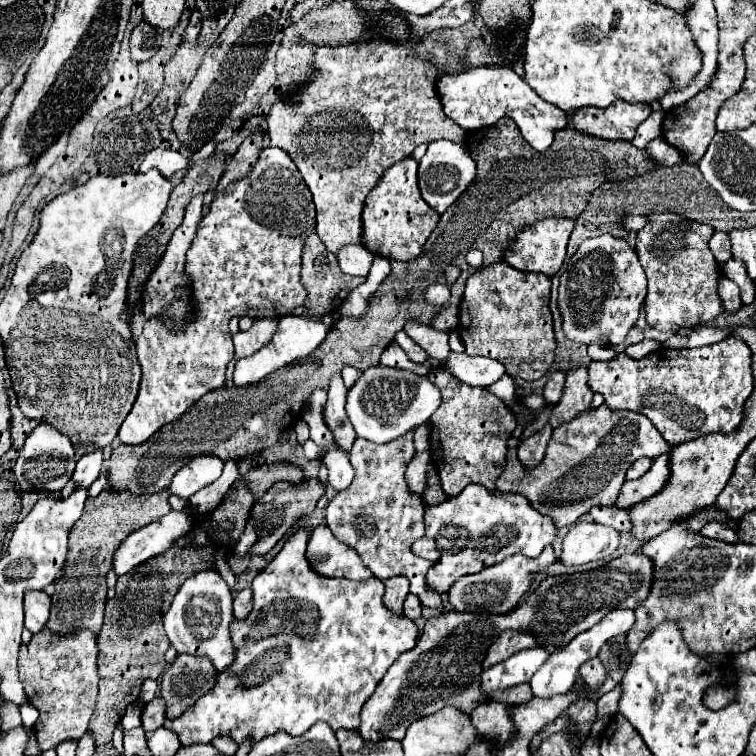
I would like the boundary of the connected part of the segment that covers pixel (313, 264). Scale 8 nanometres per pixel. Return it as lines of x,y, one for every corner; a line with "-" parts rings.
311,233
305,241
305,247
303,247
303,269
301,269
301,283
303,287
307,289
307,301
305,301
305,307
317,315
317,317
323,317
327,313
333,313
337,311
337,307
343,303
343,299
347,297
349,291
353,291
357,285
363,283
361,277
351,277
351,275
345,275
341,269
339,269
339,261
333,253
327,253
325,245
319,241
317,233

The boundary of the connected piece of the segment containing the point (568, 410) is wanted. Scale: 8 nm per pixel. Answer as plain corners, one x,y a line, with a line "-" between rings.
577,366
577,369
566,374
565,391
561,401
551,411
551,427
559,427
563,423
573,421
573,417
591,411
593,391
588,383
588,369

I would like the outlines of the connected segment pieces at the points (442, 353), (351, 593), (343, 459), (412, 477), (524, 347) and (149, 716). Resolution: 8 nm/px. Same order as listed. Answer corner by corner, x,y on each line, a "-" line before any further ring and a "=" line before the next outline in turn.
413,319
405,323
403,331
407,335
411,335
413,341
417,341
427,351
427,355
433,359
447,359
447,355
451,353
447,331
443,333
431,325
423,325
423,323
413,321
=
299,529
297,533
293,533
283,549
273,557
273,561
263,569
259,571
259,575
253,579
253,609
249,613
249,617
245,619
233,619
231,623
231,641
233,641
233,647
235,647
235,659
233,663
217,673
217,681
213,685
213,689
209,689
193,707
189,707
183,715
179,715
177,719
171,721
171,729
179,735
179,741
181,745
195,745
195,743
211,743
215,737
231,737
237,745
241,745
245,739
251,741
251,745
257,745
263,737
269,737
269,735
275,735
279,731
285,731
289,735
303,735
311,725
315,725
317,721
325,721
331,725
333,731
345,727
345,729
357,729
359,723
361,723
361,709
365,705
365,701
373,695
375,687
379,685
379,681
385,677
387,669
395,663
395,659
413,649
415,643
417,643
417,637
419,637
419,629
417,625
405,617
405,615
397,615
393,613
391,609
385,607
383,603
383,581
379,579
371,579
371,581
365,581
365,583
355,583
355,581
349,581
349,579
343,579
343,577
323,577
319,575
317,571
313,571
313,567
309,565
305,553
307,553
307,539
309,539
309,531
305,529
=
331,449
325,457
323,457
323,465
329,471
329,485
333,485
337,491
347,489
347,485
351,485
353,481
353,469
349,463
349,453
345,453
343,449
=
415,453
413,461
407,467
407,483
409,483
411,491
423,493
423,489
425,489
425,471
427,471
429,463
431,463
429,453
=
507,263
489,265
485,269
473,273
467,279
465,295
459,305
457,335
461,337
461,341
465,345
465,353
497,359
505,365
505,371
513,377
521,377
527,381
541,379
547,373
547,369
551,367
553,351
555,351
555,341
547,341
547,339
553,339
553,337
547,337
547,335
553,335
553,319
551,319
551,311
547,305
549,291
551,291
551,281
547,275
523,273
523,271
513,269
=
157,695
153,701
145,703
143,715
141,715
141,725
147,735
151,735
159,725
165,723
165,713
163,713
163,699

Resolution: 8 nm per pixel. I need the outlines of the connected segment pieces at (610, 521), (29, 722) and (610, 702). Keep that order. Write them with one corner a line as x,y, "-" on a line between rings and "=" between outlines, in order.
595,505
591,511
589,511
591,519
595,523
601,523
601,525
609,525
613,529
619,529
619,531
629,531
633,527
633,521
629,519
629,513
619,509
619,507
601,507
601,505
=
29,703
21,705
19,709
21,709
21,717
23,717
23,725
25,725
25,727
33,727
33,721
37,721
37,709
35,709
33,705
29,705
=
617,685
613,691
605,693
599,701
597,701
597,715
617,715
619,713
619,699
621,699
621,685

